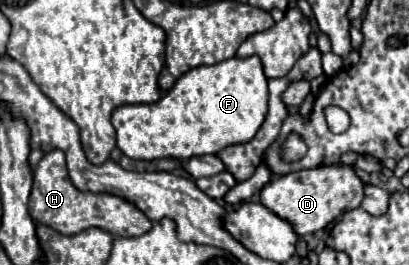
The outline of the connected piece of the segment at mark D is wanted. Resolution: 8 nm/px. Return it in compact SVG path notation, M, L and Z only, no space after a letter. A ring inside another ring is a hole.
M346 164L318 166L318 168L290 172L286 176L270 180L260 192L260 202L268 210L276 212L280 218L292 222L300 236L316 230L324 230L344 212L358 208L362 198L364 198L364 182L356 174L354 166L346 166Z

